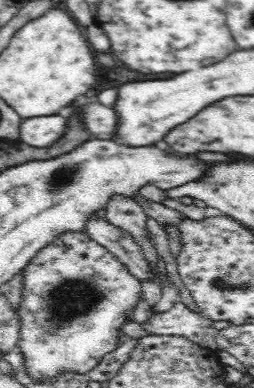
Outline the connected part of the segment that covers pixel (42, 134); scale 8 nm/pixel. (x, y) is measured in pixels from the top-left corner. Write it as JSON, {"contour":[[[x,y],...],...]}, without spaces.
{"contour":[[[37,115],[19,123],[21,141],[37,148],[51,148],[64,139],[68,115]]]}

